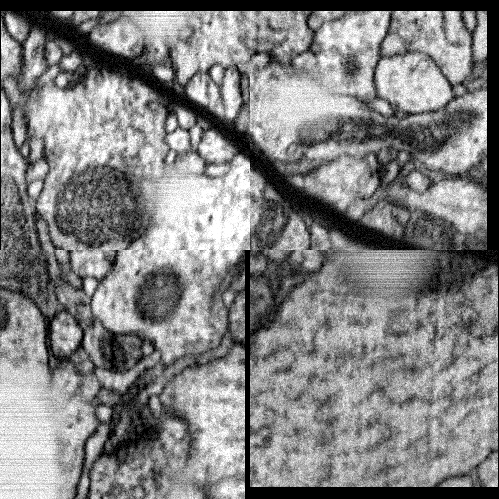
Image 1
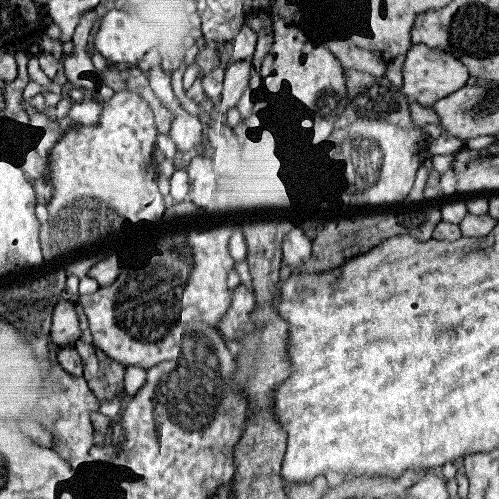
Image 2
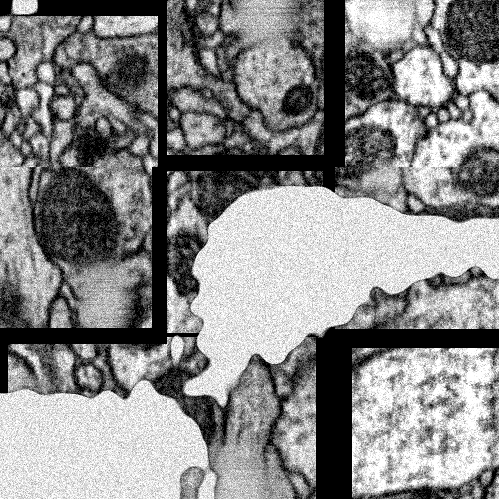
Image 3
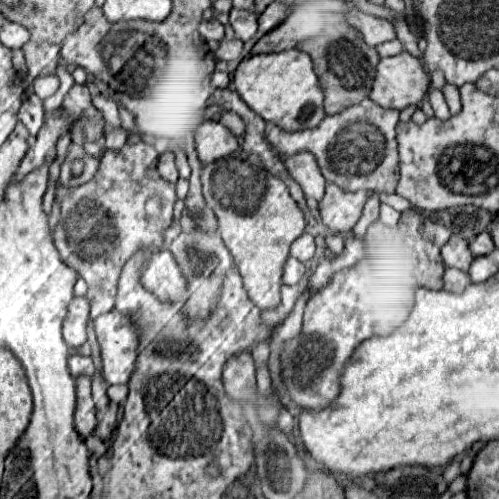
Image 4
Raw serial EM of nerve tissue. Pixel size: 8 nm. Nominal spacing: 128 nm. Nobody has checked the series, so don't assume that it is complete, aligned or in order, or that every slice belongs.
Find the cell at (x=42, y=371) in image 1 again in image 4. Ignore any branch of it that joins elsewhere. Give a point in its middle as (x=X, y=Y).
(x=2, y=403)

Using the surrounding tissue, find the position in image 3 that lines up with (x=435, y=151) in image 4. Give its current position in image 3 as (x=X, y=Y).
(x=447, y=151)

